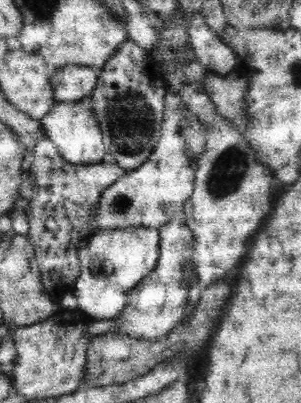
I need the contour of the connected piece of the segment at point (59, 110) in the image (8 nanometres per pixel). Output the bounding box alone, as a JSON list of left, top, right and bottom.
[40,97,107,164]

